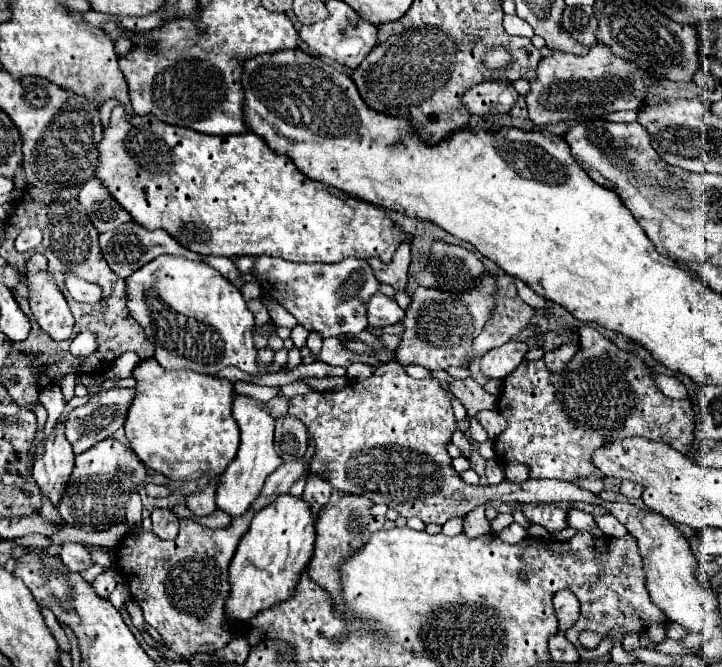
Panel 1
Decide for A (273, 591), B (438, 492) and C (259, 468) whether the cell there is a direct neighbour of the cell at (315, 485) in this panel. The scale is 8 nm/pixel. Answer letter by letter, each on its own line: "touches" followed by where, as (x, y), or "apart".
A: touches (309, 507)
B: touches (324, 479)
C: apart

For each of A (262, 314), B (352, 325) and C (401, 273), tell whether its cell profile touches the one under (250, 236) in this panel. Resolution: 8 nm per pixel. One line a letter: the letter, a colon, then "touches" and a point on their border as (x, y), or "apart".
A: apart
B: touches (310, 262)
C: touches (392, 257)

